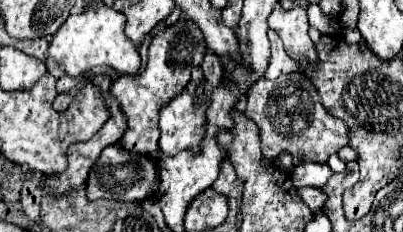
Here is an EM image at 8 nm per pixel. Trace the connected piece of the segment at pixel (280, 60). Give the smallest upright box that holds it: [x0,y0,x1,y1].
[264,30,300,80]

